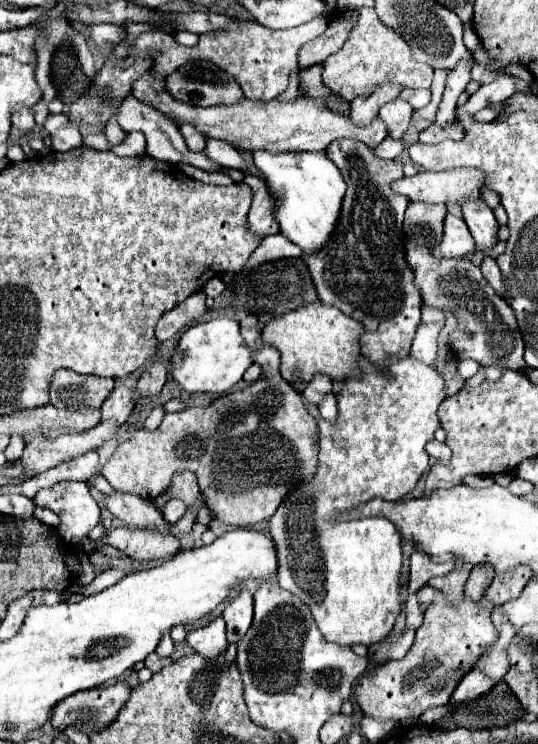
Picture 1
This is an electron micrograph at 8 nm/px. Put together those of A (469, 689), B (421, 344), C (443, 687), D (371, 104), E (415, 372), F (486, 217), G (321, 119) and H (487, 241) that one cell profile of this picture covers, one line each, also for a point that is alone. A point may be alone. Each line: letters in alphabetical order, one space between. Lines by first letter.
A
B
C
D
E
F H
G

